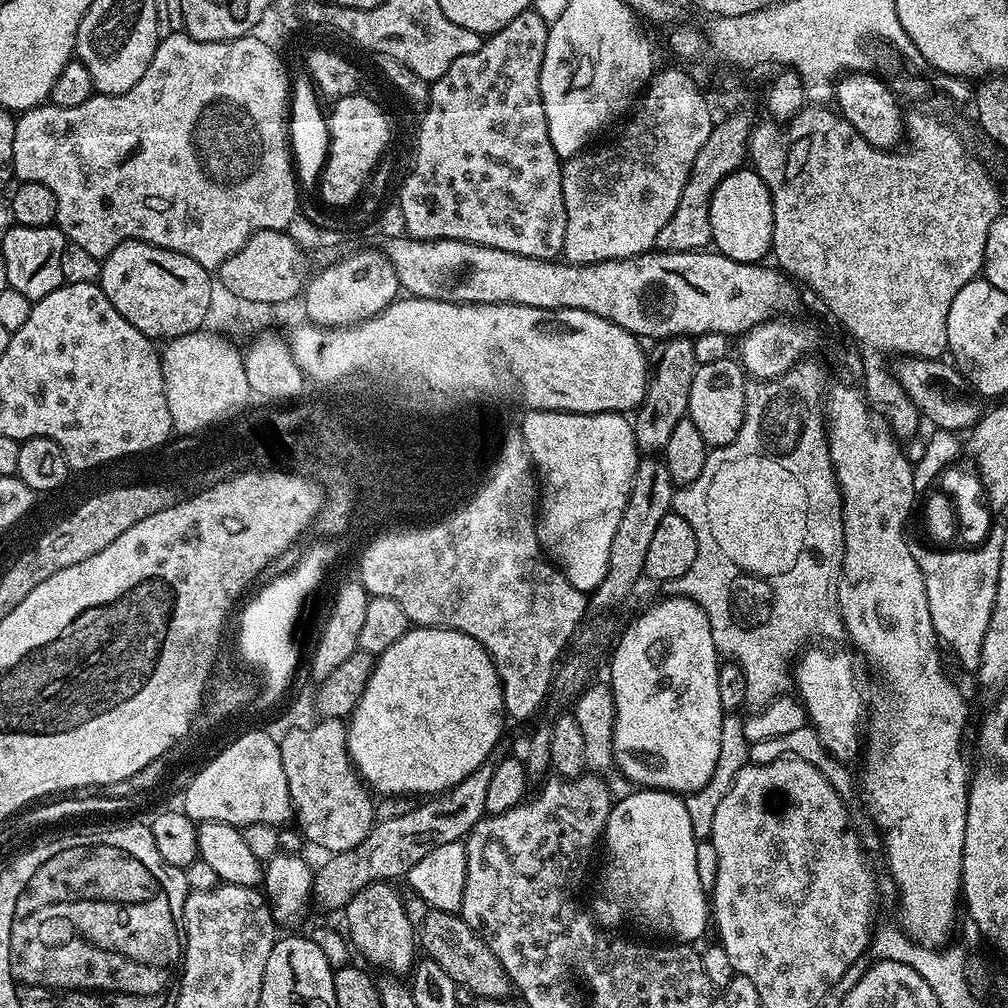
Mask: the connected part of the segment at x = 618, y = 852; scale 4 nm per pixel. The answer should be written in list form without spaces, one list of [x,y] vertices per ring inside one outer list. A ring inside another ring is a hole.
[[[645,788],[643,790],[632,790],[629,796],[624,796],[613,803],[608,821],[604,827],[604,835],[602,837],[602,852],[604,856],[604,869],[600,872],[600,897],[596,900],[596,908],[594,907],[594,916],[597,921],[605,929],[616,930],[619,924],[637,924],[640,928],[645,928],[648,932],[657,932],[660,938],[671,938],[676,942],[696,942],[704,930],[710,926],[710,896],[704,890],[702,883],[698,880],[697,871],[697,855],[695,846],[697,843],[694,830],[690,826],[690,813],[687,812],[683,799],[674,792],[661,792],[658,788]]]

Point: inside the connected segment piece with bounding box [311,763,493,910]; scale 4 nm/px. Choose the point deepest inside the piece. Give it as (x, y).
(389, 851)

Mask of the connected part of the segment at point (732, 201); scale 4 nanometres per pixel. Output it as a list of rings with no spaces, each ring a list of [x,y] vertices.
[[[751,167],[739,168],[734,174],[722,178],[722,182],[718,182],[718,190],[714,190],[714,198],[710,198],[710,230],[715,251],[734,262],[759,264],[765,259],[764,255],[767,257],[771,253],[773,226],[772,195],[766,182],[762,182],[762,178]]]

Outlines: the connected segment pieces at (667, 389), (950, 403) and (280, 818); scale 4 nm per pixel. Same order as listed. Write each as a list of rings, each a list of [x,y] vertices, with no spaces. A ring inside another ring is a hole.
[[[669,336],[655,345],[656,357],[650,360],[648,389],[644,401],[634,412],[632,429],[636,435],[636,447],[644,454],[663,453],[670,433],[677,428],[688,414],[690,386],[694,386],[697,362],[694,358],[694,339],[686,336]]]
[[[906,356],[897,364],[900,365],[894,368],[894,375],[898,378],[902,390],[910,394],[914,406],[925,421],[933,420],[937,429],[957,434],[963,433],[963,428],[965,431],[975,426],[982,415],[979,404],[981,401],[974,395],[973,389],[955,363],[944,358],[927,360],[921,356]]]
[[[245,730],[231,744],[227,744],[217,756],[202,765],[192,780],[182,789],[182,811],[197,822],[222,822],[238,829],[251,824],[284,826],[293,819],[290,786],[286,786],[286,770],[282,770],[282,754],[279,739],[268,732]]]

